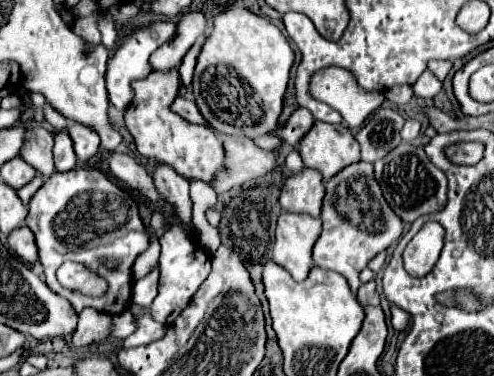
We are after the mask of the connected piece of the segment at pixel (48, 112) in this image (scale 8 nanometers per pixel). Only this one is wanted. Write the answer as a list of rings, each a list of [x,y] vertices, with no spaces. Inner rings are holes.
[[[45,104],[43,112],[45,112],[45,120],[53,126],[53,134],[55,134],[55,136],[57,136],[57,134],[61,134],[61,130],[65,130],[65,128],[67,128],[67,120],[65,120],[59,112],[53,112],[49,104]]]

